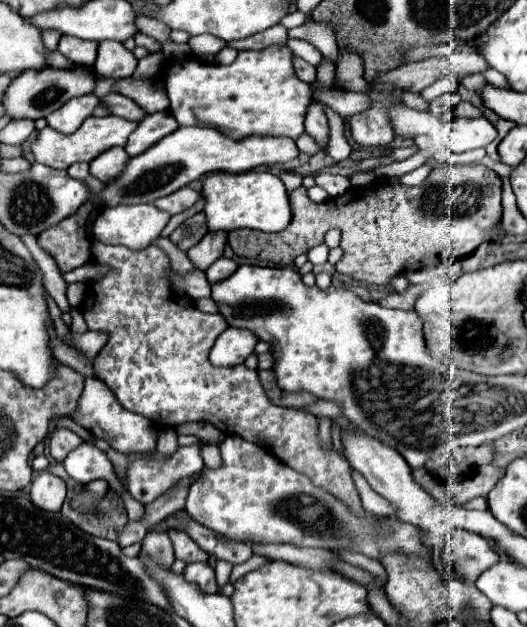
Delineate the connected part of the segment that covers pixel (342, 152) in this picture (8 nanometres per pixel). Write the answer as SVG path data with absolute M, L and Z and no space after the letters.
M322 104L322 106L324 106L324 112L326 112L326 116L328 116L328 122L330 122L328 156L340 164L340 162L344 162L344 160L348 160L348 158L350 158L352 148L350 148L350 144L348 144L348 140L346 140L346 136L344 136L342 116L340 116L340 114L336 114L330 106L326 106L326 104Z

